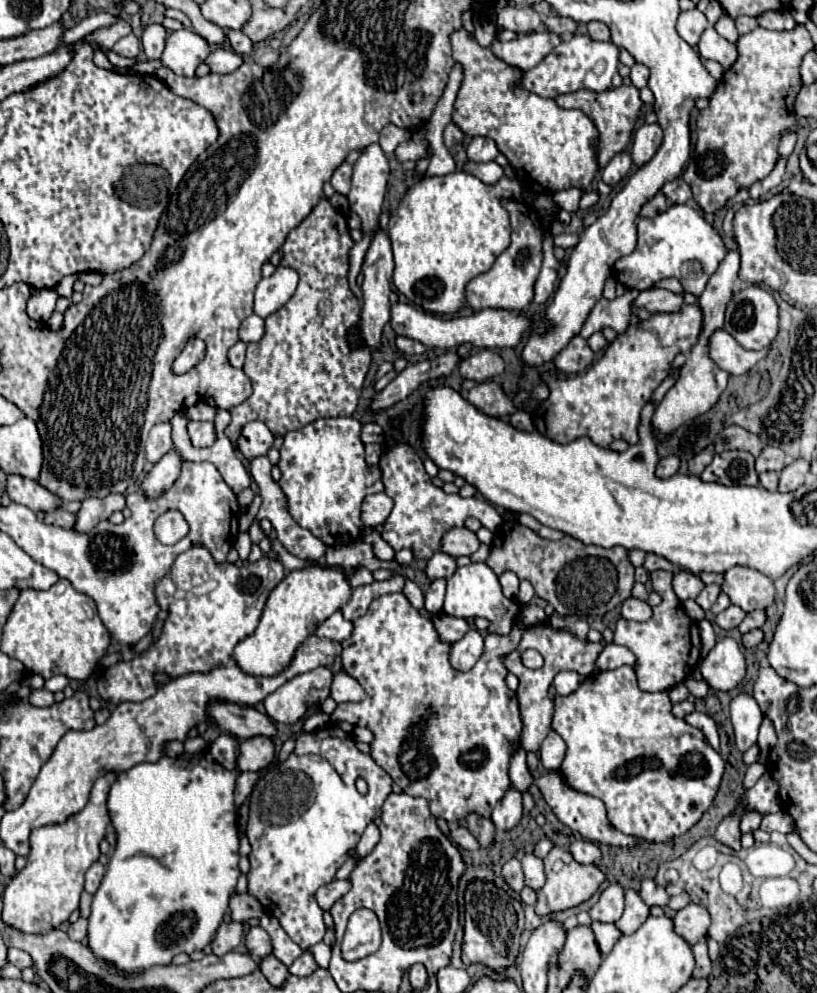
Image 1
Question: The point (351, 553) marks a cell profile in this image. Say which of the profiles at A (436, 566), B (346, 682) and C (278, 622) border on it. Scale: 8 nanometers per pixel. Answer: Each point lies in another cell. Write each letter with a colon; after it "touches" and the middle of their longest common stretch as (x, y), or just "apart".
A: apart
B: apart
C: touches (329, 566)

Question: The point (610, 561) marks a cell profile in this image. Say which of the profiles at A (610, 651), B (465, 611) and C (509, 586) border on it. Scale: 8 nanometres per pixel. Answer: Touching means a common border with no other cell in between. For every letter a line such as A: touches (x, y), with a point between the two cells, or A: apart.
A: apart
B: touches (491, 569)
C: touches (512, 571)

